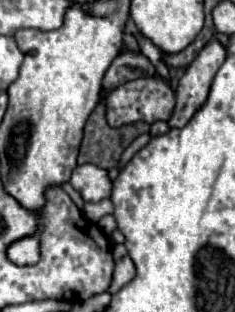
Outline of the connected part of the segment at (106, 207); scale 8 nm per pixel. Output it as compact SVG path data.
M101 200L101 202L97 202L97 204L87 202L87 204L83 206L83 214L85 214L85 218L89 218L91 222L99 222L99 218L103 218L105 214L111 214L111 212L113 212L113 204L111 204L109 200Z

